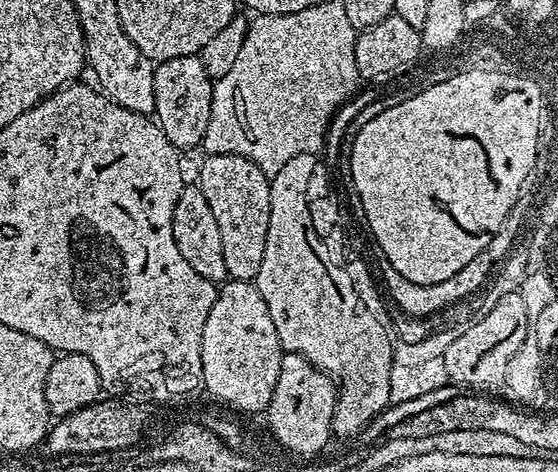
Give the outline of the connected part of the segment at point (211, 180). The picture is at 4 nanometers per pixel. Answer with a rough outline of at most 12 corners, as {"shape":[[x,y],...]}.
{"shape":[[206,155],[196,185],[230,279],[257,280],[271,176],[248,157]]}

